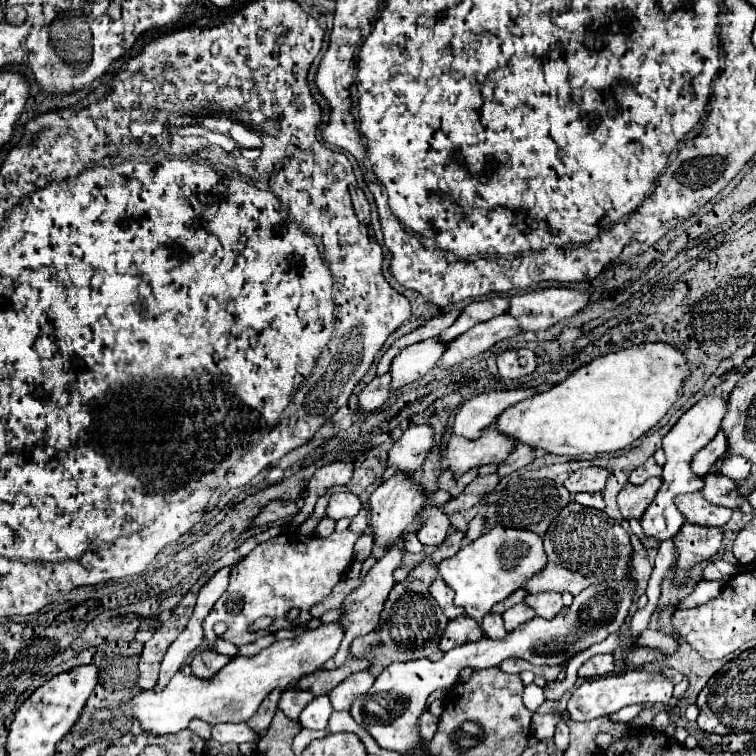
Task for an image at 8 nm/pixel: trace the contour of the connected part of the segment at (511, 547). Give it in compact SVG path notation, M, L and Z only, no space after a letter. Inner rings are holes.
M494 526L478 540L460 548L456 556L440 562L438 570L442 580L456 592L454 604L462 606L468 616L472 616L478 624L482 624L484 614L488 614L494 604L502 602L506 596L518 590L530 576L538 574L544 566L546 566L546 554L542 552L542 538L538 534L528 530ZM520 552L536 554L538 558L534 556L530 560L530 556L526 558L526 554L522 556Z

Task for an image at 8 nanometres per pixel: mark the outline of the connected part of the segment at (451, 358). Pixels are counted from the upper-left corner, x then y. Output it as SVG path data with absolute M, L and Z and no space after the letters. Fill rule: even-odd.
M502 314L502 316L496 316L494 320L486 320L482 324L476 324L474 328L470 328L470 332L464 332L462 336L454 338L446 346L446 352L442 354L442 360L438 360L436 368L456 366L456 364L488 350L498 340L516 336L518 332L520 332L518 322L508 314Z

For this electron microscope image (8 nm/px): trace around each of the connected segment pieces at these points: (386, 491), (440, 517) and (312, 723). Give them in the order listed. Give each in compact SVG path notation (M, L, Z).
M396 472L390 480L382 482L368 498L370 508L370 528L374 532L374 542L388 550L396 538L402 536L402 532L412 524L418 516L418 508L426 506L426 496L420 486L414 486L410 476L402 476L402 472Z
M426 506L420 516L426 516L424 526L418 532L418 540L424 546L438 546L442 544L442 540L448 536L448 528L450 528L450 520L446 514L440 512L440 508L436 506Z
M316 696L300 714L300 724L310 730L326 730L332 706L328 696Z

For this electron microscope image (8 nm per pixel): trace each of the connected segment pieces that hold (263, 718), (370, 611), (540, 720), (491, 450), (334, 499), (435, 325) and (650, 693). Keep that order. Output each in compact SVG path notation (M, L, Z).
M282 690L270 692L270 694L266 696L266 700L260 704L260 708L256 710L256 714L246 722L246 724L250 724L250 728L254 728L254 732L258 732L258 734L266 732L266 728L270 726L270 722L272 722L272 718L274 718L276 708L278 708L280 694L282 694Z
M400 538L398 544L396 544L394 548L390 548L390 550L372 566L372 570L366 574L364 582L344 600L344 614L342 614L340 622L344 622L346 634L344 634L344 640L342 640L342 644L340 644L336 656L330 658L330 660L324 664L324 668L332 668L332 670L334 670L334 668L340 668L340 666L344 664L346 656L348 656L348 648L350 648L352 640L354 640L356 636L360 636L360 634L372 632L372 630L378 626L382 604L384 604L384 600L388 598L388 594L390 594L390 590L392 590L392 586L394 586L394 570L402 564L402 556L404 556L404 538Z
M534 714L532 718L532 730L534 730L534 736L538 740L550 740L554 736L554 730L556 730L556 724L560 720L560 714Z
M494 428L482 432L478 440L452 436L446 450L442 452L442 470L450 470L452 476L458 480L458 476L468 472L470 468L502 462L514 450L514 446L514 440L508 440Z
M336 492L330 496L328 506L326 506L326 516L332 520L340 520L340 518L354 518L360 510L362 502L356 494L352 492Z
M456 308L456 310L452 310L452 312L446 312L446 314L442 314L442 316L436 316L436 318L428 320L426 324L418 326L416 330L412 330L410 334L402 336L402 338L398 338L398 340L396 340L396 342L386 350L386 354L380 358L376 374L378 374L378 376L382 376L382 372L388 372L392 358L394 358L396 354L400 354L400 350L402 350L402 348L406 348L406 346L410 346L410 344L416 344L416 342L422 342L422 340L428 340L428 338L438 336L444 328L448 328L448 326L458 318L458 314L460 314L460 308Z
M628 672L628 674L610 674L598 680L588 680L568 700L566 710L572 720L594 720L600 716L608 716L630 704L668 704L672 698L672 682L662 672Z

